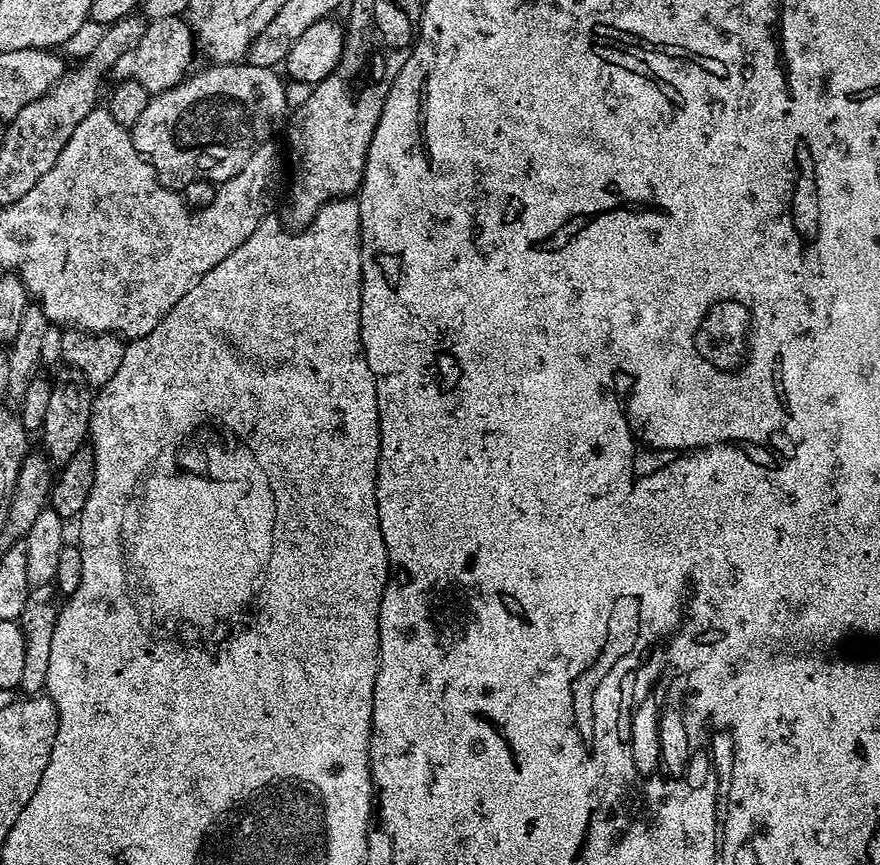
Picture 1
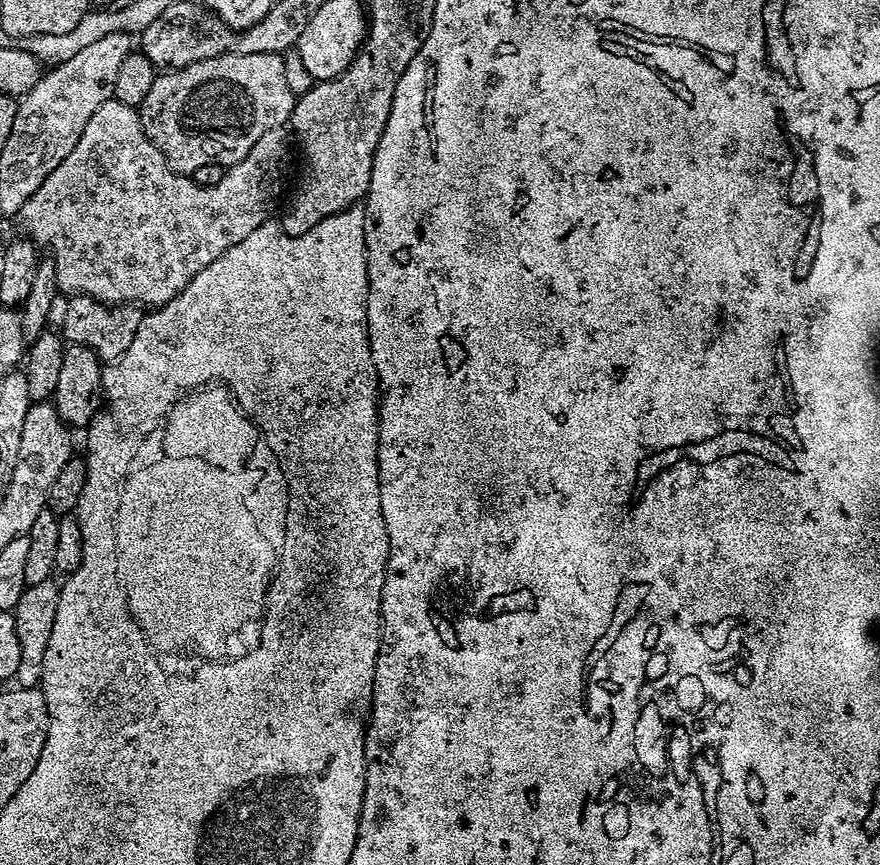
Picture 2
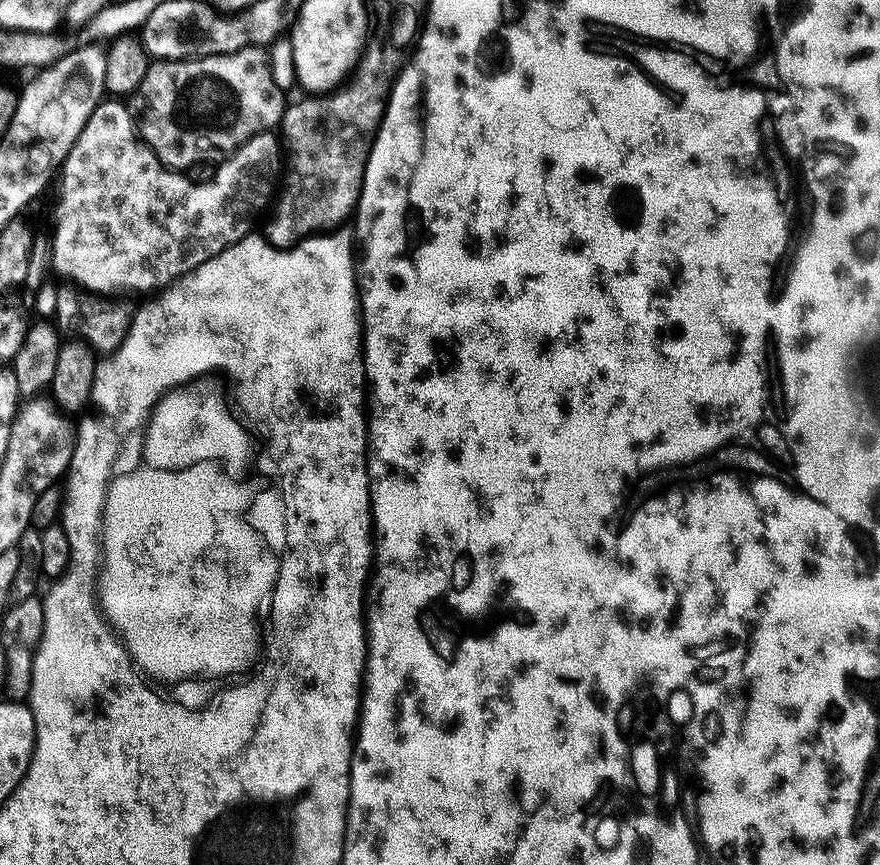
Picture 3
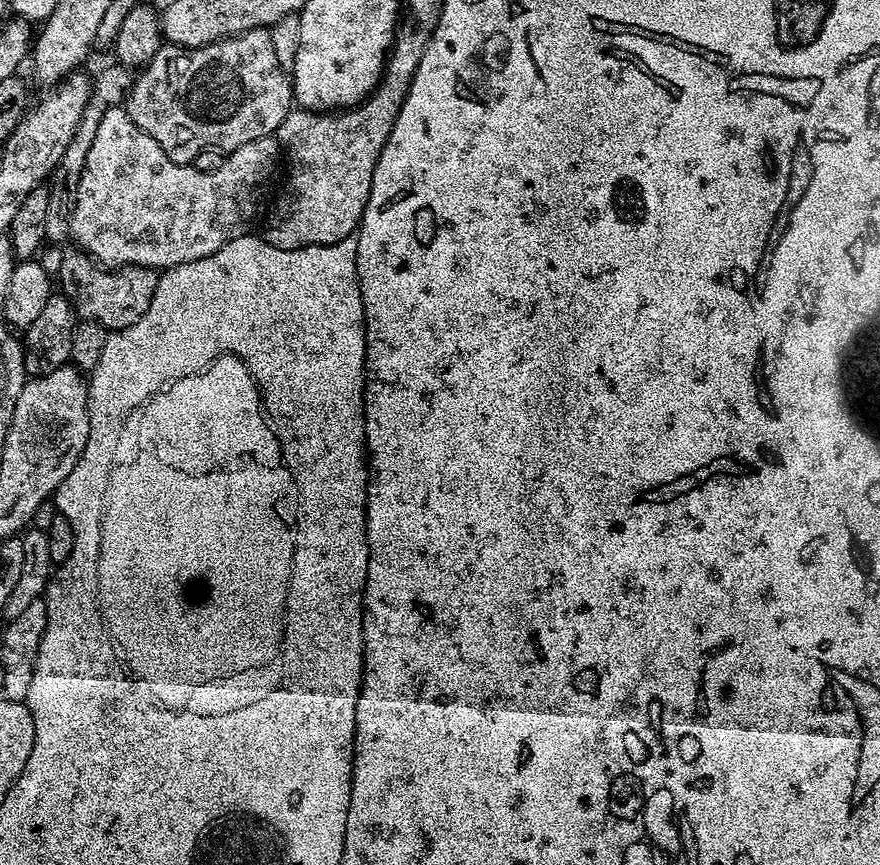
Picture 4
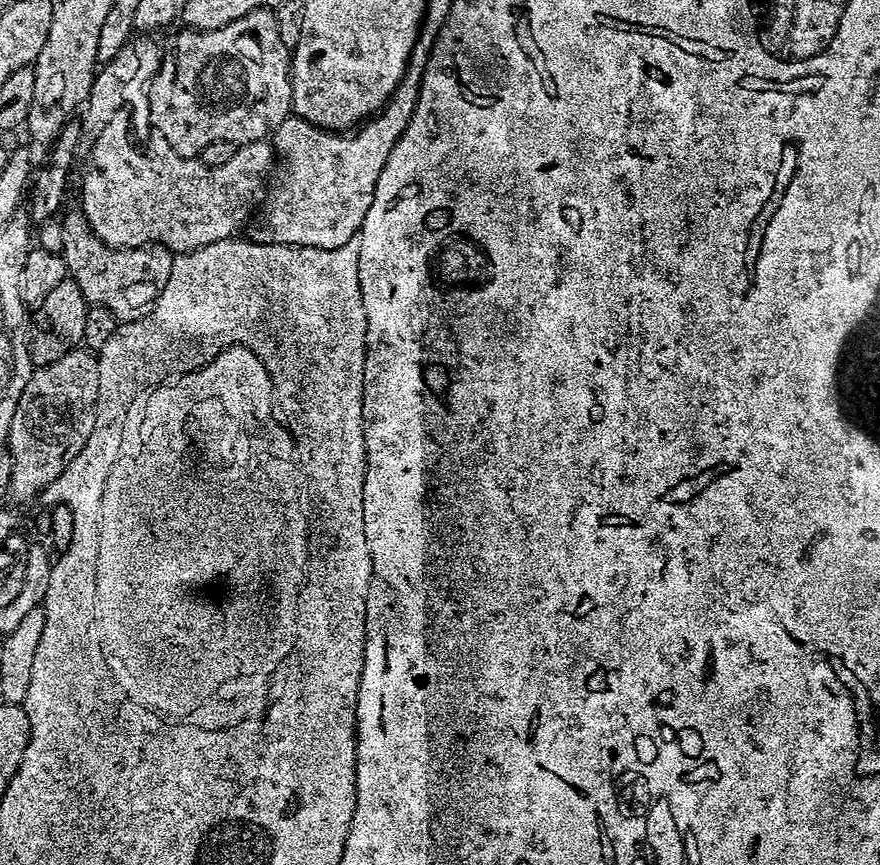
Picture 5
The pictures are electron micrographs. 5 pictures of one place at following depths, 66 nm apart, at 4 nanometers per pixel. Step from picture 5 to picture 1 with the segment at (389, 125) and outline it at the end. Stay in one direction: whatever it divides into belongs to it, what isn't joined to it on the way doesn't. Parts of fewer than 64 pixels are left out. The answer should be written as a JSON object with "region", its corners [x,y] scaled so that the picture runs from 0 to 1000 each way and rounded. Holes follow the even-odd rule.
{"region":[[[378,87],[365,92],[338,125],[335,121],[325,143],[332,214],[328,217],[326,214],[325,217],[327,232],[323,236],[320,258],[333,271],[350,264],[367,236],[399,228],[408,218],[414,205],[423,163],[422,153],[427,149],[432,129],[417,118],[409,125],[402,124],[398,118],[382,120],[382,97],[384,102],[383,89]]]}

